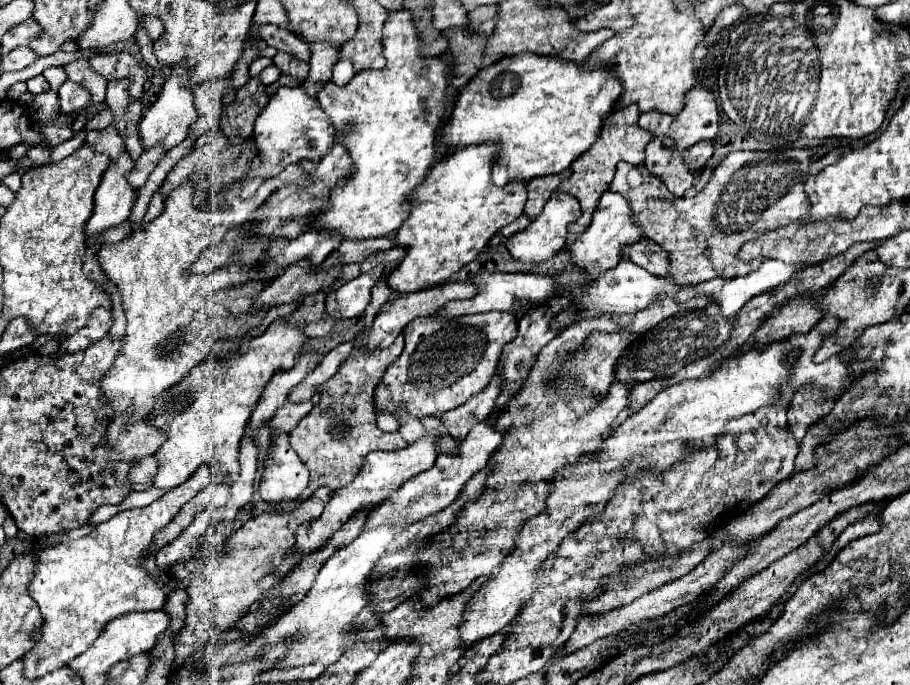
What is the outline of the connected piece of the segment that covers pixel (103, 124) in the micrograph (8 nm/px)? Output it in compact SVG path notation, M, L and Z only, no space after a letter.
M105 109L101 111L98 115L90 119L89 121L86 122L85 124L85 129L87 131L92 131L92 130L102 130L109 126L112 121L113 121L113 114L109 109Z

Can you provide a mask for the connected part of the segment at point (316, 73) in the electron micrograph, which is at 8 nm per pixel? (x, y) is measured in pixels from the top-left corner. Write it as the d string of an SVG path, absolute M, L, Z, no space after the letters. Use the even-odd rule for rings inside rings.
M314 41L310 49L310 75L302 87L306 87L306 91L310 91L310 95L316 97L316 93L322 89L322 83L326 83L326 79L332 77L332 67L340 59L340 47L334 47L330 41Z

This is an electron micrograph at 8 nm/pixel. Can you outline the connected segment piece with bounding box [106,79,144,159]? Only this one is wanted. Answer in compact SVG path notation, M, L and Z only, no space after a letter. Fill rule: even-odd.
M116 79L108 83L106 87L106 103L114 111L114 127L122 133L126 147L130 151L132 159L138 159L138 155L144 153L144 147L140 143L138 135L138 123L144 113L144 105L140 99L132 99L128 93L128 81L126 79Z

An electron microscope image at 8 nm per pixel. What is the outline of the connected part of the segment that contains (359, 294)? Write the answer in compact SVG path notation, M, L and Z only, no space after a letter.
M378 265L372 271L346 281L340 289L326 297L326 311L340 311L342 317L358 317L368 307L372 299L370 291L382 277L382 271L384 265Z

